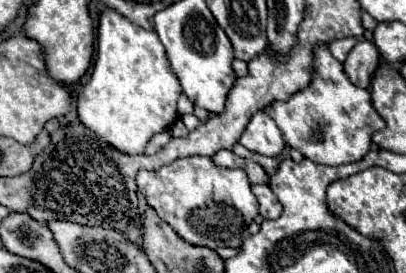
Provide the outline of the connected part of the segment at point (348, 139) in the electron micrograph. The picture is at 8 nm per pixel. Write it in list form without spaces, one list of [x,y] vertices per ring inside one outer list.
[[[328,43],[314,47],[314,73],[306,89],[288,101],[274,101],[264,111],[276,121],[284,141],[306,159],[322,165],[344,165],[360,161],[372,143],[372,133],[384,129],[384,119],[372,107],[370,91],[356,87],[344,73],[344,65],[332,57]]]

